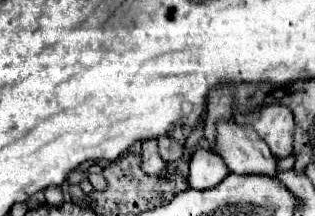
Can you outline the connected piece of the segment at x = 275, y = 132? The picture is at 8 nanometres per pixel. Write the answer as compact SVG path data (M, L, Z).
M270 105L252 111L250 115L236 113L234 121L240 127L250 127L264 139L276 159L284 159L292 153L292 133L294 133L294 119L288 107Z

